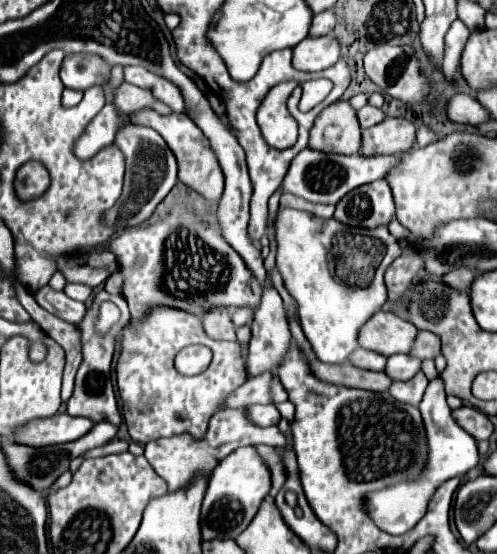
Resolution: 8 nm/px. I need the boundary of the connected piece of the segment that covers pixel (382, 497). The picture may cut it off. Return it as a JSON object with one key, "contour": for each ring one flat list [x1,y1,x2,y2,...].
{"contour":[[441,378,429,382,425,396,419,404,419,410,423,416,425,436,427,436,427,446,429,446,429,456,427,456,425,468,413,480,395,482,383,490,375,490,365,496,365,512,387,534,405,534,407,530,411,530,425,516,435,490,449,478,465,476,479,462,477,442,473,440,473,436,469,432,465,432,453,420,453,412,445,402,445,390,443,390]]}

